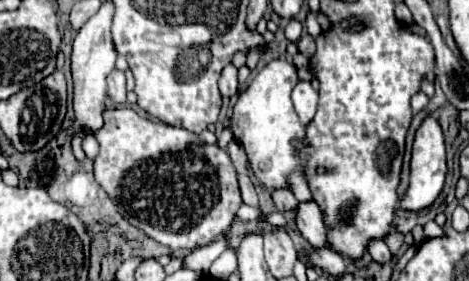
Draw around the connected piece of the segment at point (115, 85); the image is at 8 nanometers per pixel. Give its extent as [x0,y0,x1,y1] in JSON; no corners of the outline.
[107,68,127,104]

